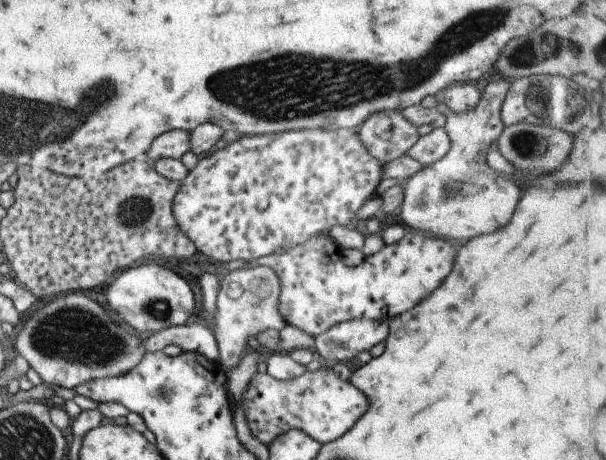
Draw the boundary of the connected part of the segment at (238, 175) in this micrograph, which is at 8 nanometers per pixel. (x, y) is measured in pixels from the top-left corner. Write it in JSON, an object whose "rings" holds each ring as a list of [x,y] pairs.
{"rings":[[[356,129],[326,131],[282,131],[242,135],[232,143],[206,154],[187,171],[172,199],[172,219],[195,251],[212,263],[250,257],[263,257],[294,249],[332,227],[353,227],[356,211],[378,195],[383,188],[382,176],[386,163],[374,159]]]}

